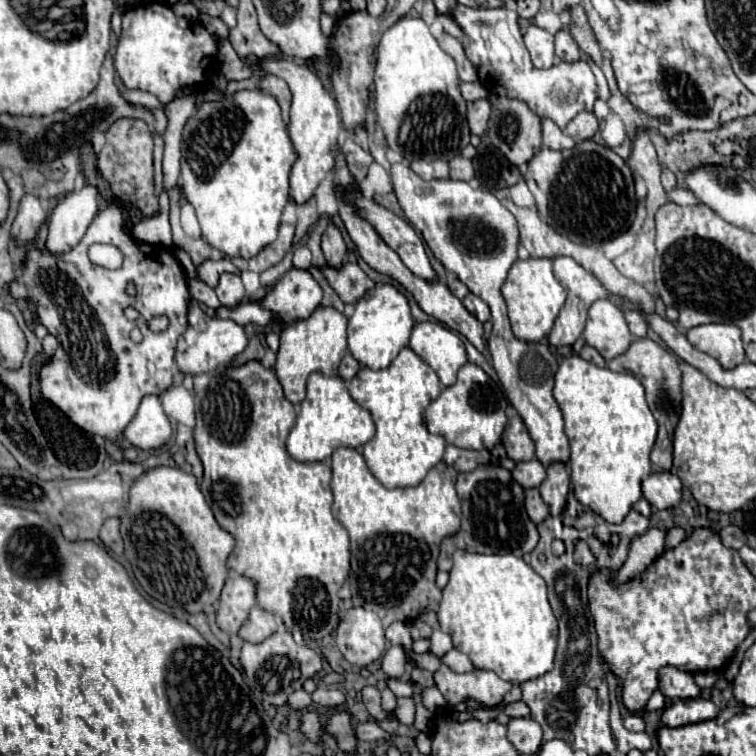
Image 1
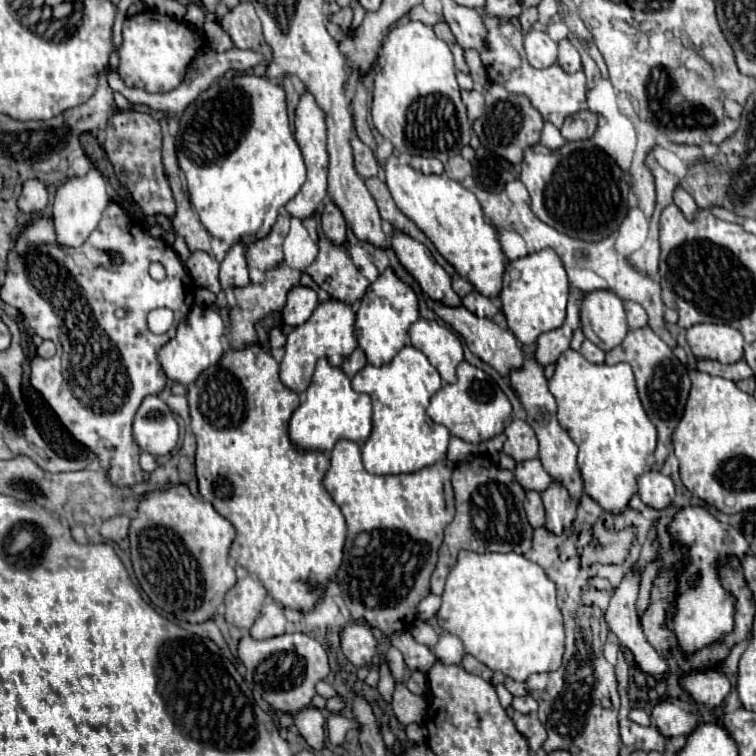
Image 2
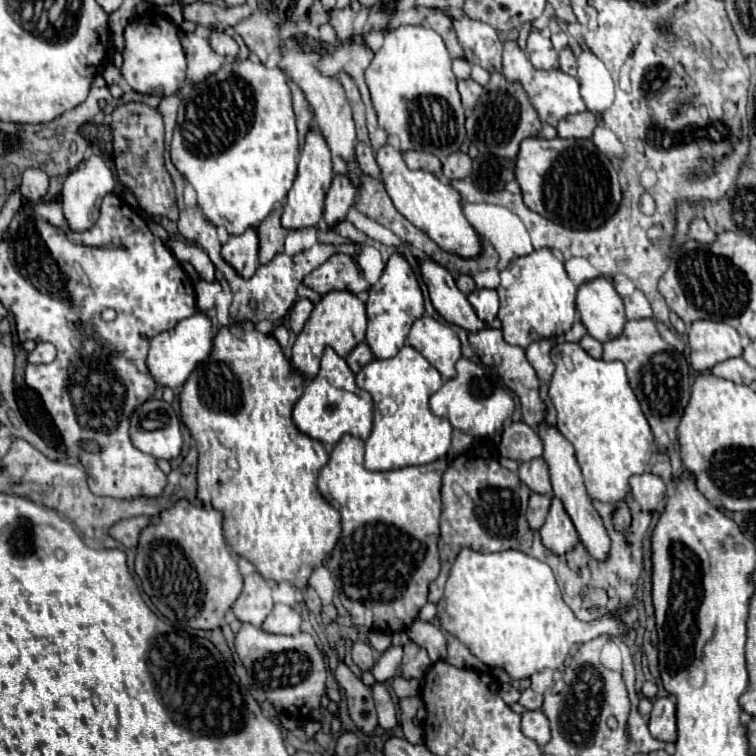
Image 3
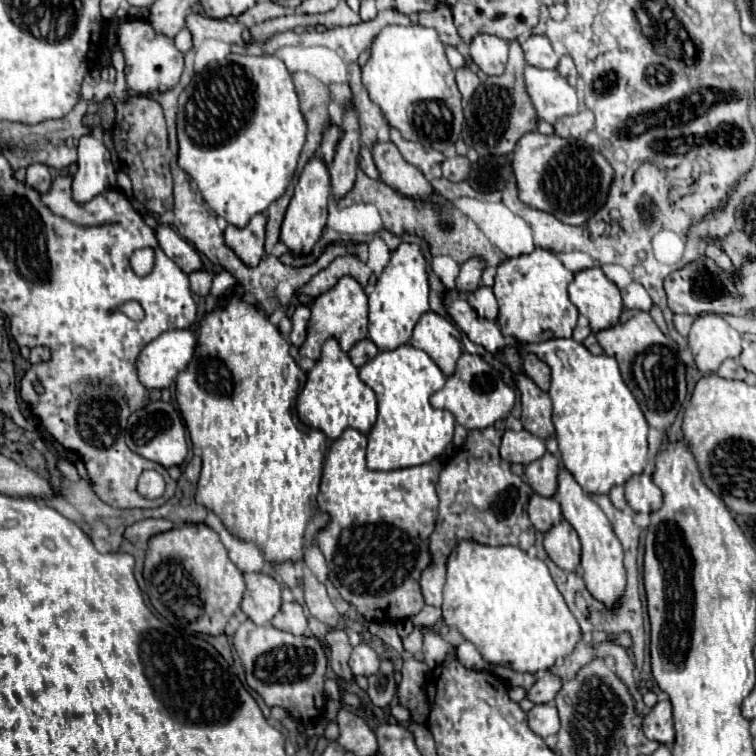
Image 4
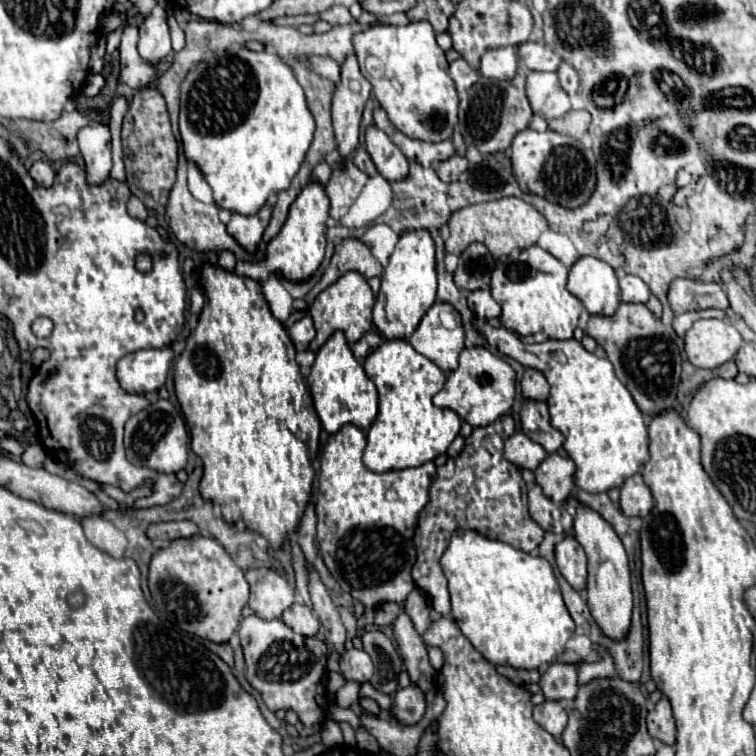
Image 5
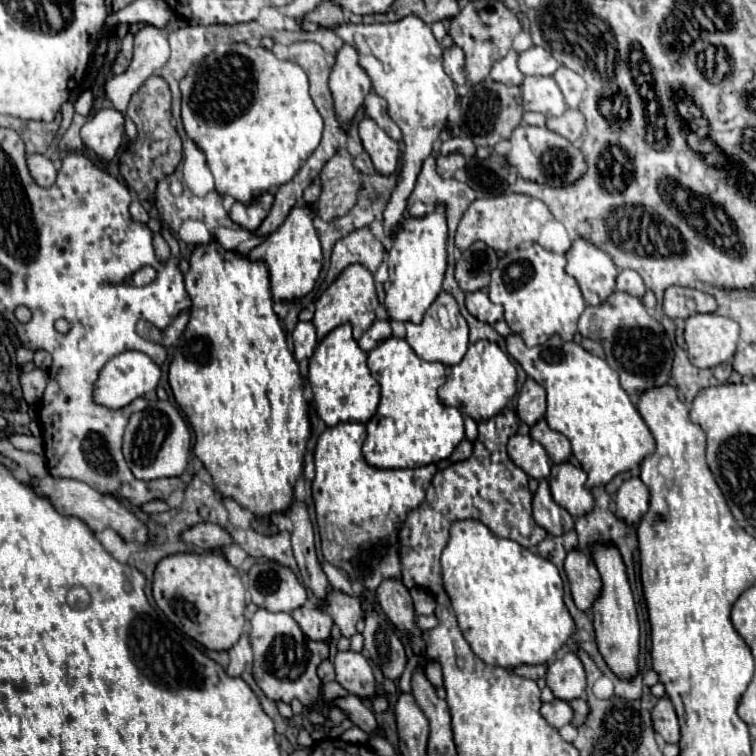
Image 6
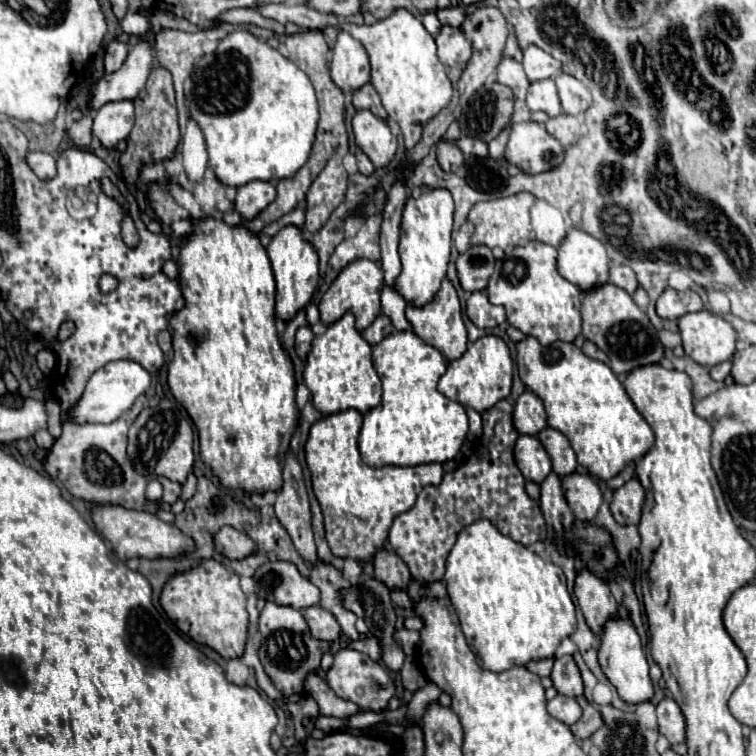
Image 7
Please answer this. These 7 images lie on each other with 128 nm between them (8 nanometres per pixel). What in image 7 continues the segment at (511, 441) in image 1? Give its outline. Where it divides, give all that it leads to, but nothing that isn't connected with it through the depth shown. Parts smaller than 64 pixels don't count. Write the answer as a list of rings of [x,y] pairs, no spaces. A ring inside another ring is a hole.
[[[520,436],[514,446],[516,464],[526,480],[542,484],[552,472],[552,462],[536,436]]]

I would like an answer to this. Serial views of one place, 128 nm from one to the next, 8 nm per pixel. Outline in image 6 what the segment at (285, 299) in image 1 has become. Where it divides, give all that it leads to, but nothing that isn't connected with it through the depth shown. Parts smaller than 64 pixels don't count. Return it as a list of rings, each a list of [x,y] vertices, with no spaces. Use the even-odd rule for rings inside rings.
[[[298,322],[294,332],[292,332],[292,340],[294,340],[294,354],[298,360],[310,358],[318,338],[316,338],[316,328],[312,322]]]

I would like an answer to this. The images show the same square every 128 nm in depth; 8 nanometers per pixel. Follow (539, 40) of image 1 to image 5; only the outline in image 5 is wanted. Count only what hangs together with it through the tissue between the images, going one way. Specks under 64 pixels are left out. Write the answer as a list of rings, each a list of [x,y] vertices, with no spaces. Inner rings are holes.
[[[526,42],[518,48],[518,62],[524,70],[538,70],[538,72],[554,72],[560,66],[560,56],[556,56],[546,44],[542,42]]]

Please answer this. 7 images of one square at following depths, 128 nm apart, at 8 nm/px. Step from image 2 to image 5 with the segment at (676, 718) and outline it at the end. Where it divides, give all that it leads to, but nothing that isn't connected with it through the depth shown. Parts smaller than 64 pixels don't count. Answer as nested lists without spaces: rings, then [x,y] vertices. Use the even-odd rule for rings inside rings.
[[[662,698],[656,708],[648,714],[648,732],[652,738],[664,742],[664,744],[676,744],[676,724],[672,716],[672,708],[668,698]]]

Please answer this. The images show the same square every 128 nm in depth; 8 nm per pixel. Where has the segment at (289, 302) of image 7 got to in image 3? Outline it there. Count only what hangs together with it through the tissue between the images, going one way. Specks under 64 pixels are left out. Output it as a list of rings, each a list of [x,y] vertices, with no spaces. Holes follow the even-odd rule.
[[[310,130],[306,136],[306,144],[300,152],[300,162],[298,162],[298,176],[294,180],[292,190],[288,192],[284,214],[282,214],[282,224],[286,230],[302,230],[302,228],[312,228],[320,222],[324,214],[324,198],[326,192],[332,184],[332,162],[330,162],[330,150],[322,138],[320,132]],[[198,280],[196,284],[196,304],[200,310],[210,310],[214,306],[214,298],[220,292],[220,282],[206,282],[206,280]]]

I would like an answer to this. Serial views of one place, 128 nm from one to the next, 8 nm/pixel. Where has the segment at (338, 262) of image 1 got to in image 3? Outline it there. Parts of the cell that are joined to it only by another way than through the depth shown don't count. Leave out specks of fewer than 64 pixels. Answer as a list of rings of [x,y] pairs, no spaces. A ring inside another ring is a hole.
[[[336,174],[332,180],[332,186],[326,194],[324,220],[330,226],[334,226],[338,220],[342,220],[346,216],[346,212],[352,208],[356,194],[358,194],[358,188],[352,184],[352,180],[348,180],[348,176]]]

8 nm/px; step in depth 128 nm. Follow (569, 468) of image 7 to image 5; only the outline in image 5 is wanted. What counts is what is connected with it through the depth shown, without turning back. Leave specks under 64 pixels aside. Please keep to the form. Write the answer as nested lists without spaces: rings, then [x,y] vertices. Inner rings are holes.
[[[526,400],[520,412],[522,430],[528,438],[536,440],[548,454],[554,454],[564,444],[564,436],[550,426],[548,418],[548,404],[546,402],[532,402]]]

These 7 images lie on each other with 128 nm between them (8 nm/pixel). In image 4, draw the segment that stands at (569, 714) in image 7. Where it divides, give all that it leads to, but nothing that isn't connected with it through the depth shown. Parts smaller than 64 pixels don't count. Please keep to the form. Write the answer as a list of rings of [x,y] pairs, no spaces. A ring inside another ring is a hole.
[[[538,704],[528,712],[528,726],[538,736],[546,738],[550,734],[558,734],[560,730],[560,716],[554,704]]]

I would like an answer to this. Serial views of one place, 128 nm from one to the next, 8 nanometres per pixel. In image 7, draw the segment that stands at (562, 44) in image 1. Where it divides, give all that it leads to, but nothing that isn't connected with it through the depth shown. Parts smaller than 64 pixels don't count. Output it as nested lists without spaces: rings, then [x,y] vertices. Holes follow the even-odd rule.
[[[562,72],[556,76],[556,88],[558,88],[560,102],[562,102],[562,110],[566,114],[578,116],[592,106],[592,96],[580,80]]]

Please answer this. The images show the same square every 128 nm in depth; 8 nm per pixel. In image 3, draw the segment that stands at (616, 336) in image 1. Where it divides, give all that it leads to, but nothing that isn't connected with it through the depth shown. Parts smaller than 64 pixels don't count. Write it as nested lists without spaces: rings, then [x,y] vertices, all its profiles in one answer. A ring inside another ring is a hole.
[[[600,276],[580,284],[576,292],[576,308],[588,334],[598,342],[620,336],[626,314],[622,298],[606,278]]]

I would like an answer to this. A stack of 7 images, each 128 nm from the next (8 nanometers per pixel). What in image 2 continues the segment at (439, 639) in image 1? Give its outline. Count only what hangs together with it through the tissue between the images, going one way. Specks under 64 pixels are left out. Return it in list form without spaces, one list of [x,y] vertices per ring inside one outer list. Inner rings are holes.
[[[442,634],[438,644],[434,646],[434,654],[442,664],[460,664],[464,658],[464,646],[462,640],[454,634]]]

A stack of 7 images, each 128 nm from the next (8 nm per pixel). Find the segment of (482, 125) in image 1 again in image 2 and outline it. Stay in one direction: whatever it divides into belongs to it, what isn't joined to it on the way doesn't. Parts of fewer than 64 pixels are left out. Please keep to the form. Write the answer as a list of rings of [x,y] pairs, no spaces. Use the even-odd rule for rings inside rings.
[[[462,90],[462,102],[464,102],[466,108],[468,108],[468,118],[470,118],[470,122],[474,122],[476,118],[482,116],[482,112],[484,112],[484,96],[482,96],[482,92],[478,92],[478,90],[468,90],[468,92],[464,92],[464,90]]]

